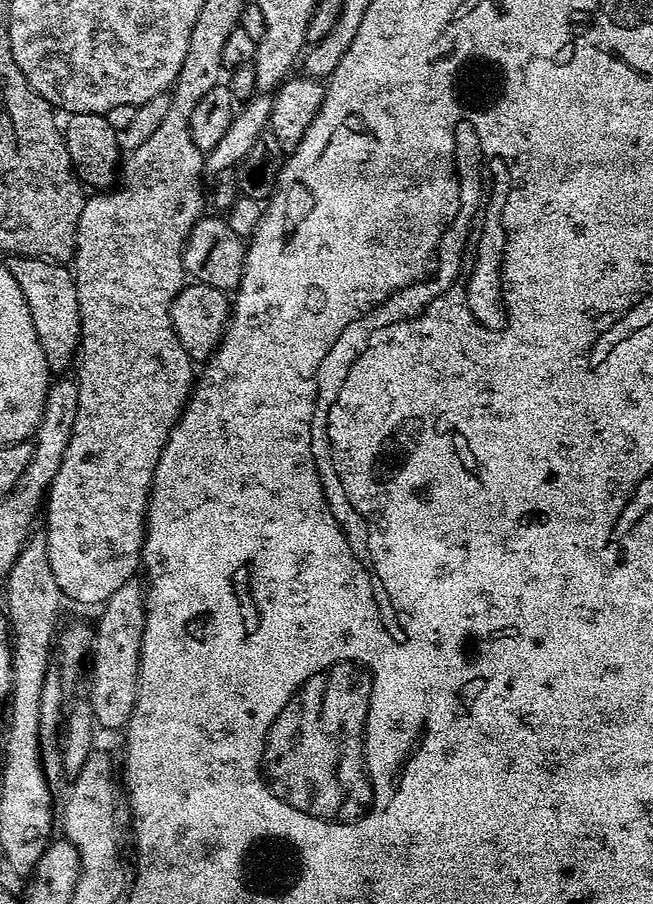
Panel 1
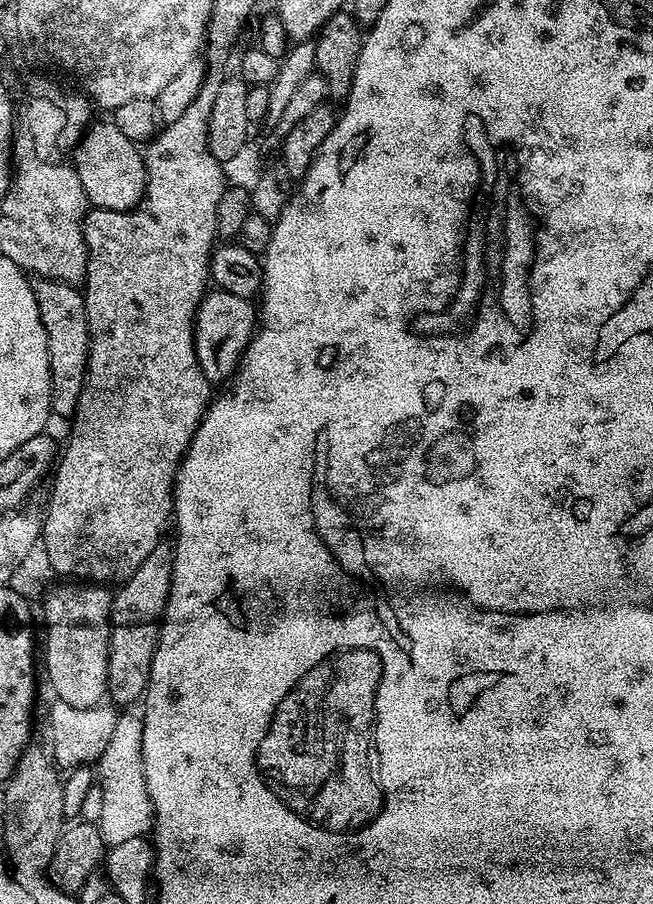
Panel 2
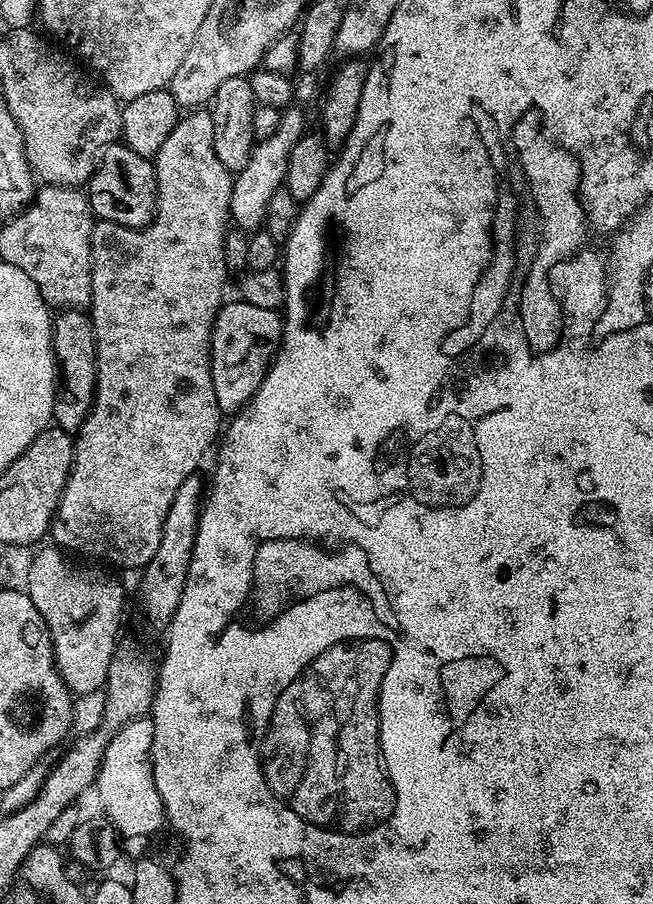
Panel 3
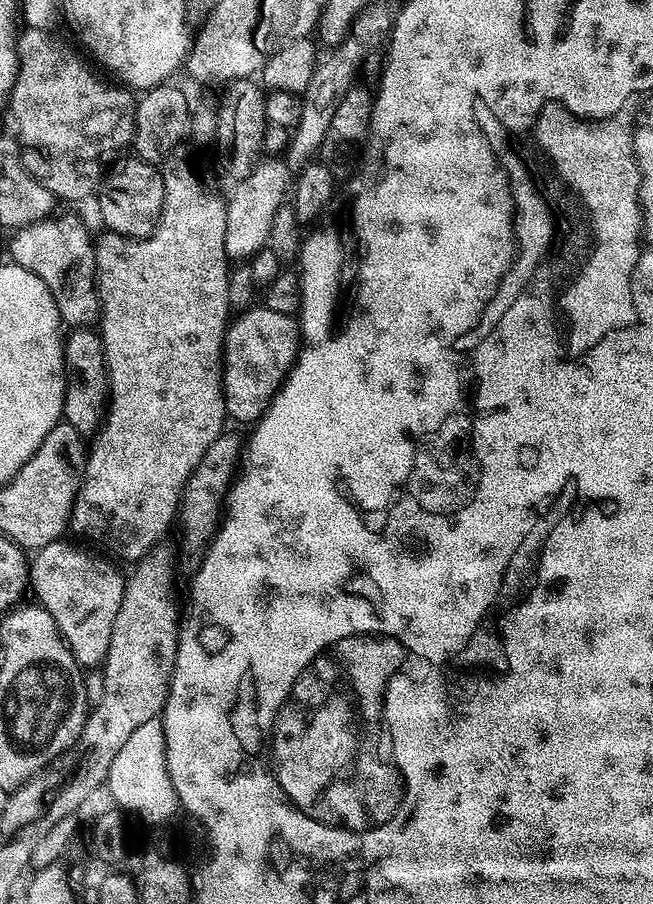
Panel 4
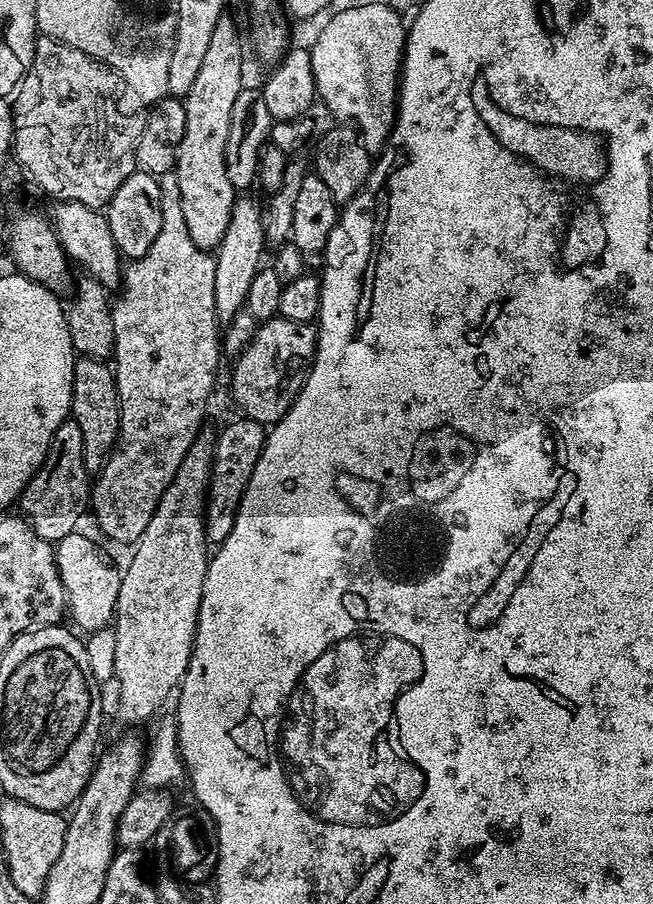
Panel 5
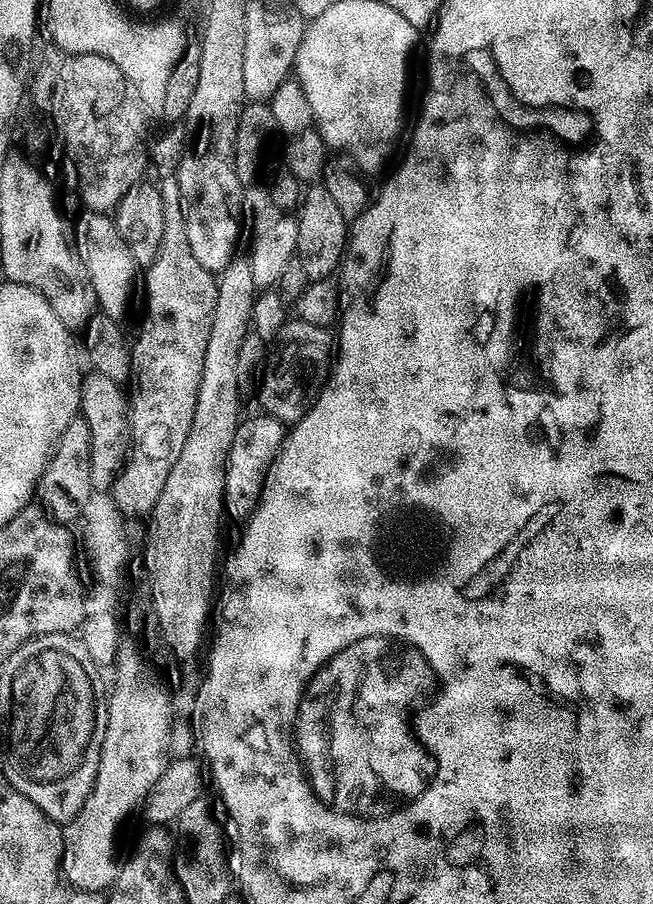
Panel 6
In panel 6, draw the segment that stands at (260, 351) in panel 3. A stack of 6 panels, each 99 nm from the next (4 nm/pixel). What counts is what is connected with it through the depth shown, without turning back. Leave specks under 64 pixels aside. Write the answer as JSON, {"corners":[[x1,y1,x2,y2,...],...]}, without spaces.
{"corners":[[292,318,285,323,284,329,280,331,274,347,276,349,273,352,271,349,262,368,262,379,258,384,258,399,260,398,260,404,264,407,261,409,267,415,278,418,285,426,291,426,297,424,308,413,308,405,316,399,324,386,324,381,328,378,328,373,334,363,334,336,329,329,322,326,310,326,310,322,302,322]]}

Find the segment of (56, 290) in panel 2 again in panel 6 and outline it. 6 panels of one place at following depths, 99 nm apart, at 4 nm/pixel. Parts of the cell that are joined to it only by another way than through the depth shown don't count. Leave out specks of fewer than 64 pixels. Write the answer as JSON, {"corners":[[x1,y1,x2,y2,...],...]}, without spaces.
{"corners":[[89,371,80,386,80,415,90,426,90,482,97,493,107,493,124,471,132,443,132,423,128,421,130,400,125,389,102,374]]}

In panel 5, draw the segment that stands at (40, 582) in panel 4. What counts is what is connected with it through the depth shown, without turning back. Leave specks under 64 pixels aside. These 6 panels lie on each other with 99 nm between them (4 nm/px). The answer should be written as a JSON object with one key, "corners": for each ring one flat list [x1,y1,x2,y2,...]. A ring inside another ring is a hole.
{"corners":[[81,531,71,532,55,543,56,565,67,594,67,611,76,622,77,629,93,632,105,629,115,615,118,589,123,573,109,556],[80,627,80,628,79,628]]}

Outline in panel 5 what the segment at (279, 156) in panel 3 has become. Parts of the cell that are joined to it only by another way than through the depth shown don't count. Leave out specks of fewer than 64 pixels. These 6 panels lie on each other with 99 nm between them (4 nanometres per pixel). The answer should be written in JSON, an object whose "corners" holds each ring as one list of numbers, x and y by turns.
{"corners":[[237,199,232,208,230,222,226,226,226,234,220,239,219,248,215,249,216,269,214,270,214,302,216,303,217,321,227,322,241,311,246,302,246,294,250,290,250,282,254,282,254,274,262,266,260,258,266,249,264,239,264,217,261,205,252,200]]}

